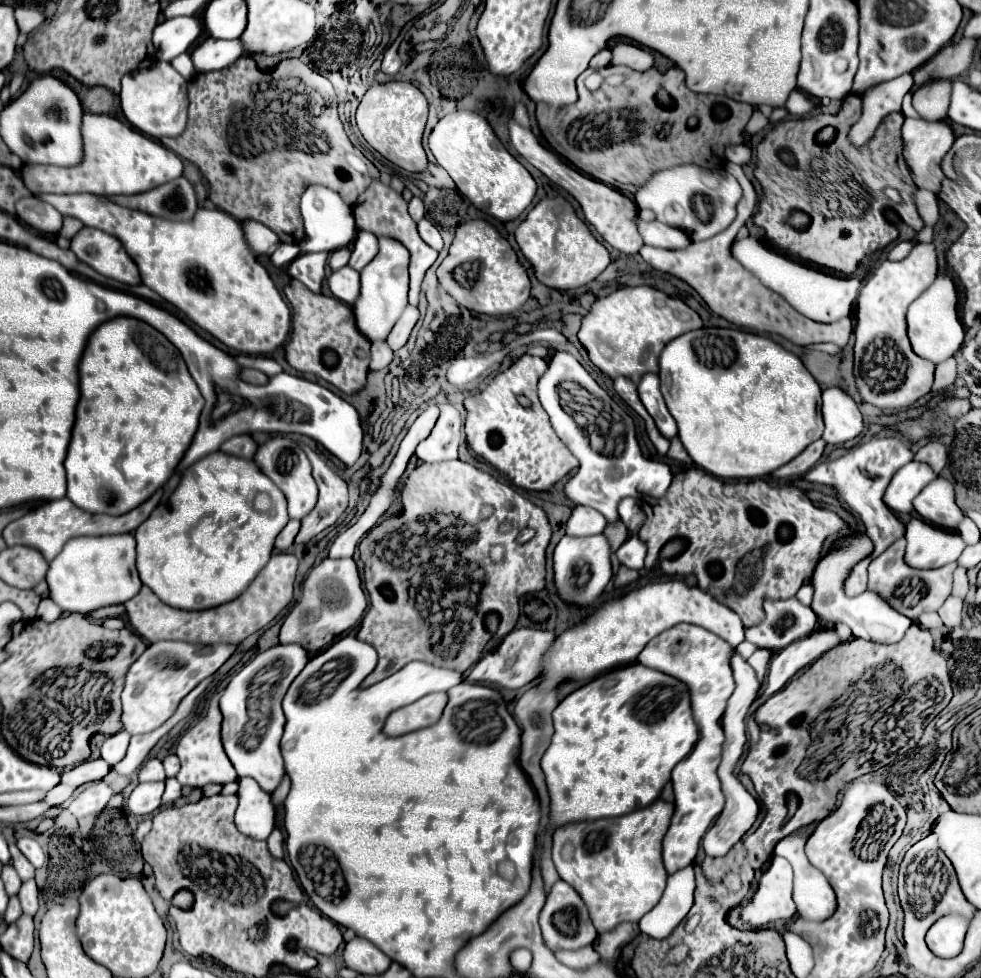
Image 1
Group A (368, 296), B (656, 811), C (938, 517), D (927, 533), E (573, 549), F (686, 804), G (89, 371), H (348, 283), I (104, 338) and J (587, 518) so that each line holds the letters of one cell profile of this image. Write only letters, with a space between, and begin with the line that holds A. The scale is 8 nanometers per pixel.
A
B
C
D
E
F
G I
H
J

